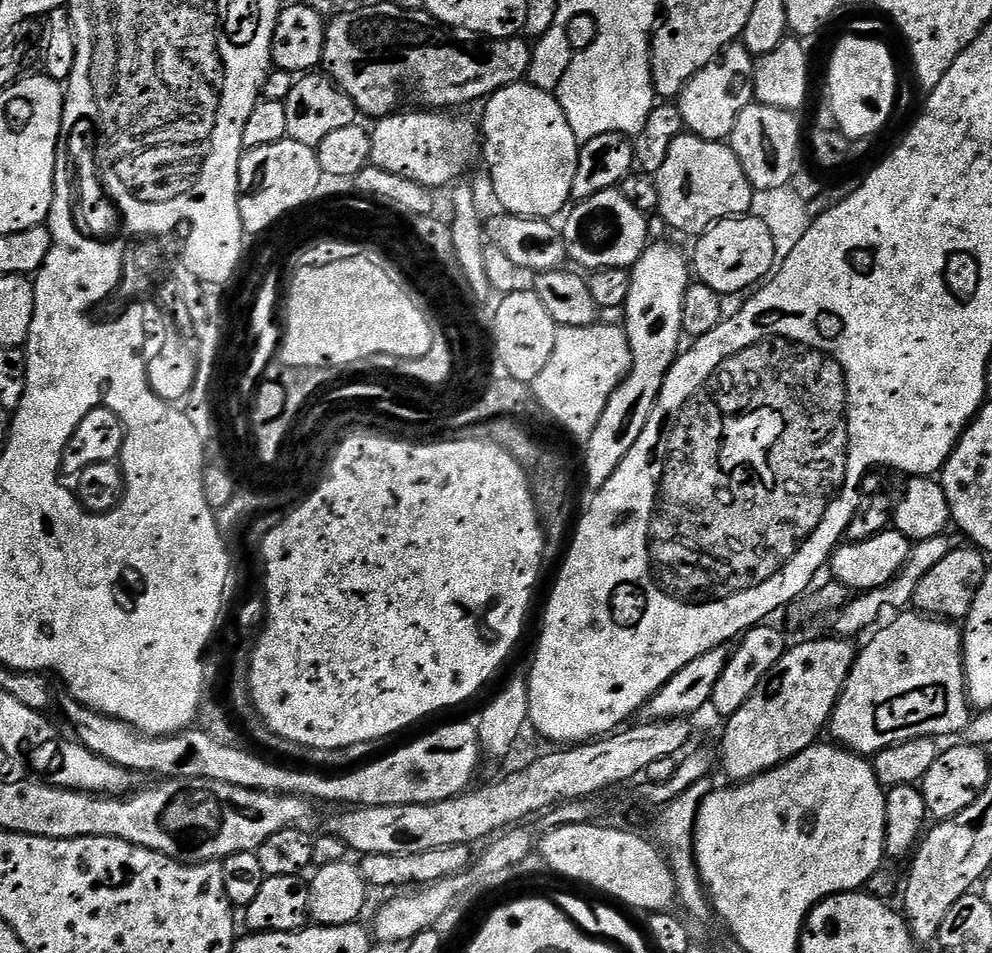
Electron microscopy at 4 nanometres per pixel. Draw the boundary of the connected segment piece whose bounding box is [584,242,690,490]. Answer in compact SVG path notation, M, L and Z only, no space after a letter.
M652 242L644 249L644 253L638 258L638 262L633 264L630 271L630 294L624 303L625 320L622 325L624 332L628 336L630 354L632 355L632 365L629 368L628 375L618 385L609 396L606 402L605 412L601 416L594 432L586 439L588 449L584 452L584 472L588 475L589 489L595 490L601 488L614 470L630 454L630 446L638 442L638 434L646 430L646 422L656 405L656 399L660 397L660 391L664 385L666 374L672 368L676 361L678 353L681 351L682 337L682 298L686 298L686 290L690 283L690 260L687 255L684 256L669 242Z

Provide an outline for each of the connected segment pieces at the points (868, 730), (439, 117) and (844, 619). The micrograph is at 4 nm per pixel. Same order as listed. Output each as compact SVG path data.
M904 610L865 648L859 649L852 673L830 721L831 739L865 758L895 744L918 738L941 738L963 732L970 719L964 687L964 638L955 623Z
M424 110L428 112L404 112L397 111L391 116L381 116L371 125L372 133L372 159L371 163L377 168L386 170L390 174L398 174L402 178L410 178L410 182L418 182L422 186L439 190L447 184L455 185L459 176L464 176L476 160L482 156L482 132L472 120L467 120L460 114L449 114L444 110Z
M948 532L942 536L935 536L932 539L917 541L913 547L910 558L907 559L906 566L884 587L875 588L872 591L859 593L853 597L844 607L837 613L835 617L835 632L842 638L854 638L855 635L868 629L872 624L876 623L882 612L886 608L896 608L902 610L911 605L913 594L917 592L918 583L922 578L942 562L944 558L954 550L965 545L965 537L958 532Z

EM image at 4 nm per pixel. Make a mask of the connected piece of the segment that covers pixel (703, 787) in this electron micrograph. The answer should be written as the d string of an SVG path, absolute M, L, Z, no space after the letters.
M711 777L700 779L690 786L686 793L679 795L674 802L661 809L658 820L658 838L659 845L663 848L665 857L670 866L671 873L675 876L676 895L679 903L688 909L689 914L698 922L708 926L719 923L719 916L716 915L715 908L708 899L707 889L701 882L700 869L696 862L696 820L700 812L701 802L715 791L716 784Z

